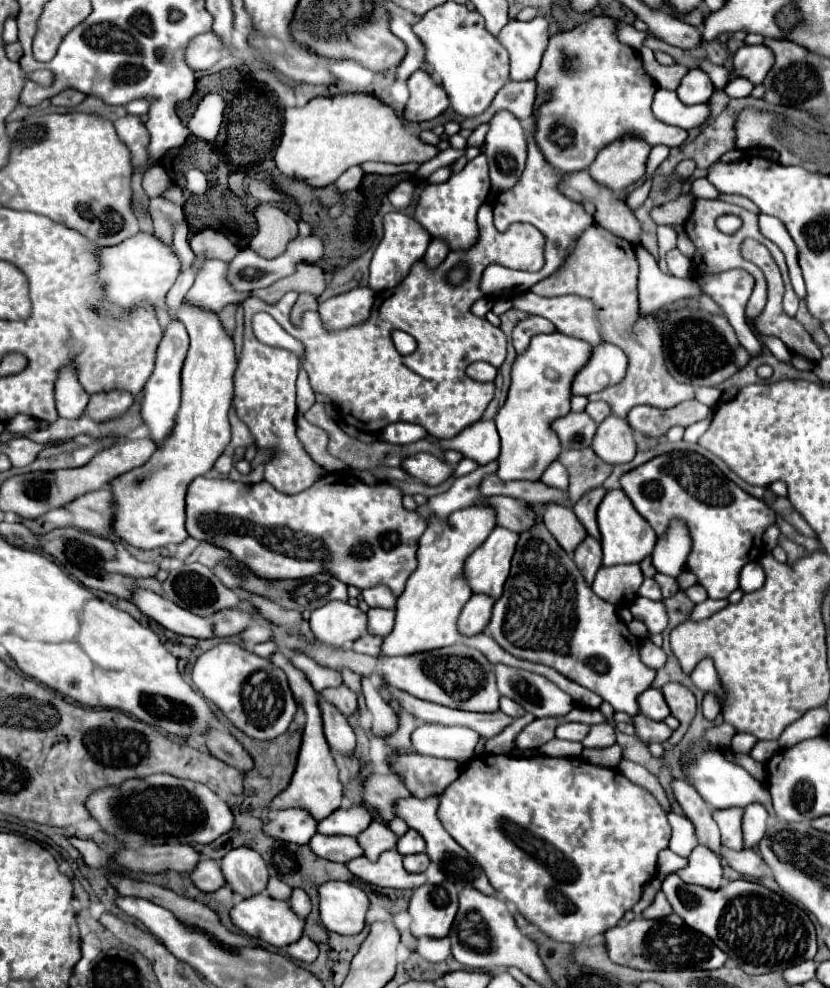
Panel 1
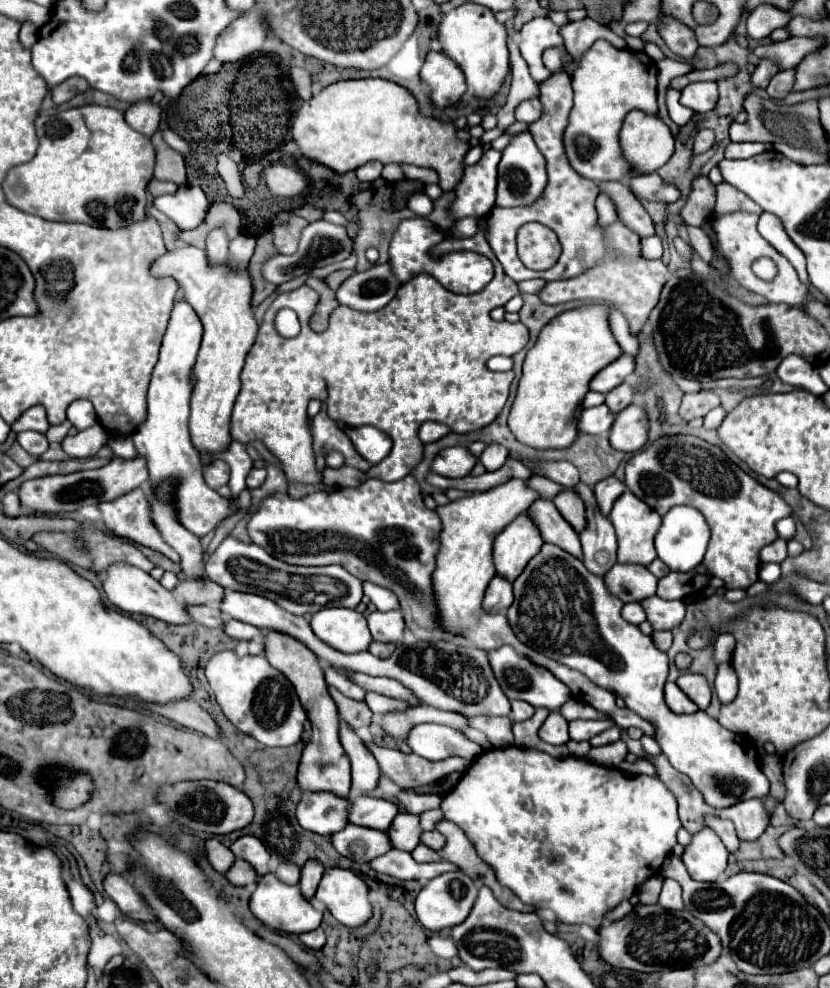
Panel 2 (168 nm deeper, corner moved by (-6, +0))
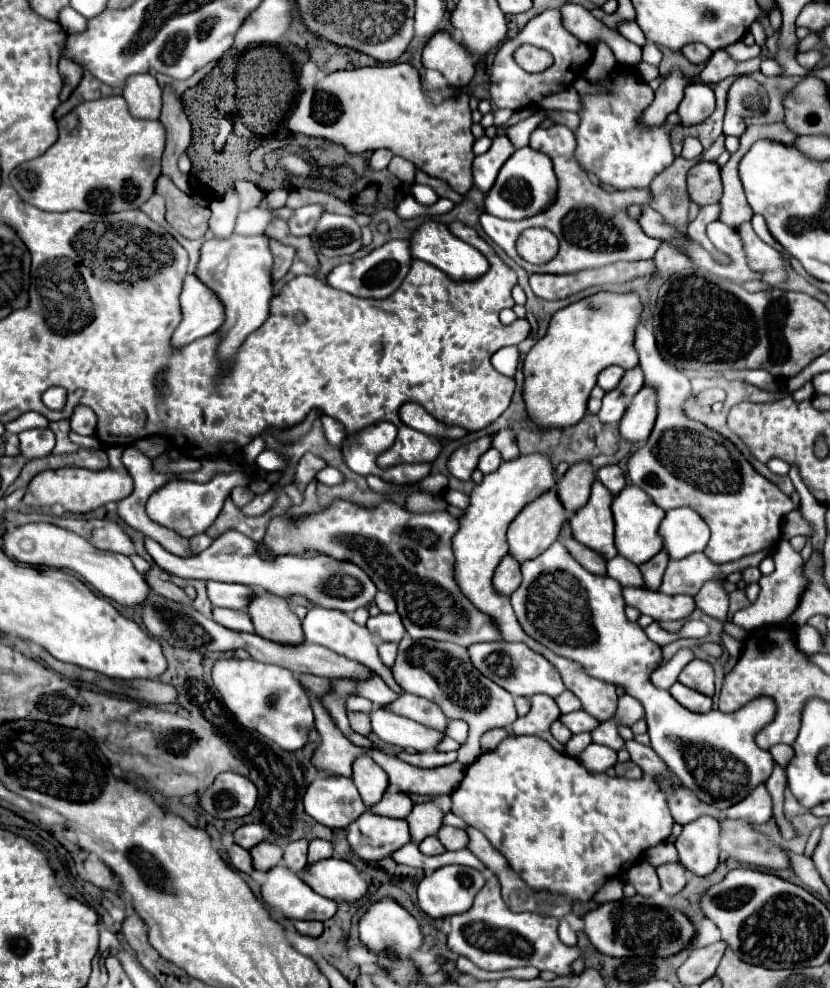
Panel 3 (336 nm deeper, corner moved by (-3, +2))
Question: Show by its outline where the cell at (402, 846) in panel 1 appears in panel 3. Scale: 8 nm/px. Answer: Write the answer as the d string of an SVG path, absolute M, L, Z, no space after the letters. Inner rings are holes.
M443 827L439 829L437 837L443 841L447 851L457 851L457 849L465 849L469 843L469 835L465 829L457 829L457 827Z

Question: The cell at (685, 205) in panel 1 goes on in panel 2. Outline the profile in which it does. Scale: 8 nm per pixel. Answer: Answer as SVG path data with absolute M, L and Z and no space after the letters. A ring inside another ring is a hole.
M696 177L692 193L680 209L680 219L686 225L704 225L704 221L714 213L714 191L716 187L708 181L708 177Z

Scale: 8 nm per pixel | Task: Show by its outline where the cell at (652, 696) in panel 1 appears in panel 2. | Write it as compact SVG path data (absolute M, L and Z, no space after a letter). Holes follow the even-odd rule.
M666 683L664 699L666 699L668 709L674 711L674 713L694 713L694 711L698 711L698 707L694 707L694 703L678 689L676 683Z

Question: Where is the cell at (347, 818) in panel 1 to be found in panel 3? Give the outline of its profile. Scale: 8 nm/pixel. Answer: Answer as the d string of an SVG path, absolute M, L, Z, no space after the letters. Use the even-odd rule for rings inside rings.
M389 787L383 799L377 805L373 805L373 811L385 817L407 817L411 809L413 809L411 797L397 787Z

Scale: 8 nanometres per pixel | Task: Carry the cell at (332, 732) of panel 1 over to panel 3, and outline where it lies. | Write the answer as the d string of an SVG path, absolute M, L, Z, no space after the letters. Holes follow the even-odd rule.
M359 757L359 761L355 761L353 779L367 807L373 807L375 803L379 803L389 785L387 773L371 757Z

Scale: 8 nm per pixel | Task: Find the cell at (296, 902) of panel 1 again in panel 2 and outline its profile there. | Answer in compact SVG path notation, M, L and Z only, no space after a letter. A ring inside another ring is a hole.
M306 863L306 867L302 867L302 877L300 877L300 891L304 895L304 899L312 899L316 893L316 887L322 879L324 867L320 863Z

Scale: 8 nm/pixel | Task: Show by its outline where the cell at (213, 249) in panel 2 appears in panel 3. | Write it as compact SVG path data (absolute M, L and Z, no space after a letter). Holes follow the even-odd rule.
M234 188L229 189L220 199L209 205L211 221L209 227L215 237L229 237L233 233L236 219L239 214L239 197Z

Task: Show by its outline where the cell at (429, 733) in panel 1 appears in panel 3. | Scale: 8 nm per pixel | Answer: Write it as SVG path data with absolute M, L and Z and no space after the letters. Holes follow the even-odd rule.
M383 707L371 713L371 725L383 743L389 743L401 749L431 751L443 739L439 731Z

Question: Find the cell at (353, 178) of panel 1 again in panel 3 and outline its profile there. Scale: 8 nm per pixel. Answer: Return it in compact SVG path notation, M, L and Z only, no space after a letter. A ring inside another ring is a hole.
M379 149L379 151L375 151L373 157L369 159L369 165L371 165L373 169L387 169L391 157L393 157L393 153L391 153L389 149Z

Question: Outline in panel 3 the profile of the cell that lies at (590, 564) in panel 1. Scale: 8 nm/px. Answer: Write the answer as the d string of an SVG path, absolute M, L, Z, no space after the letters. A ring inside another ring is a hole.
M597 479L593 483L587 505L581 507L569 519L573 539L601 553L605 559L617 555L617 549L613 545L613 515L611 515L613 499L615 497L611 495L611 491L607 491L607 487Z

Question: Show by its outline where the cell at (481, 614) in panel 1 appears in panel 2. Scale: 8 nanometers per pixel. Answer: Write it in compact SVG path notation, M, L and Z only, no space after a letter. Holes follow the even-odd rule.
M494 577L486 589L482 607L486 613L498 613L498 611L506 611L512 603L514 595L512 595L512 583L508 583L502 577Z

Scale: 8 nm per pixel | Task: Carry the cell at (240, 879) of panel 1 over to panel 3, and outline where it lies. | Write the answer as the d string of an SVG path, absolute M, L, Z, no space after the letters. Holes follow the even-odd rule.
M247 823L247 825L241 825L237 831L235 831L235 843L245 847L245 849L251 849L255 847L259 841L265 839L265 833L263 833L263 827L259 823Z

